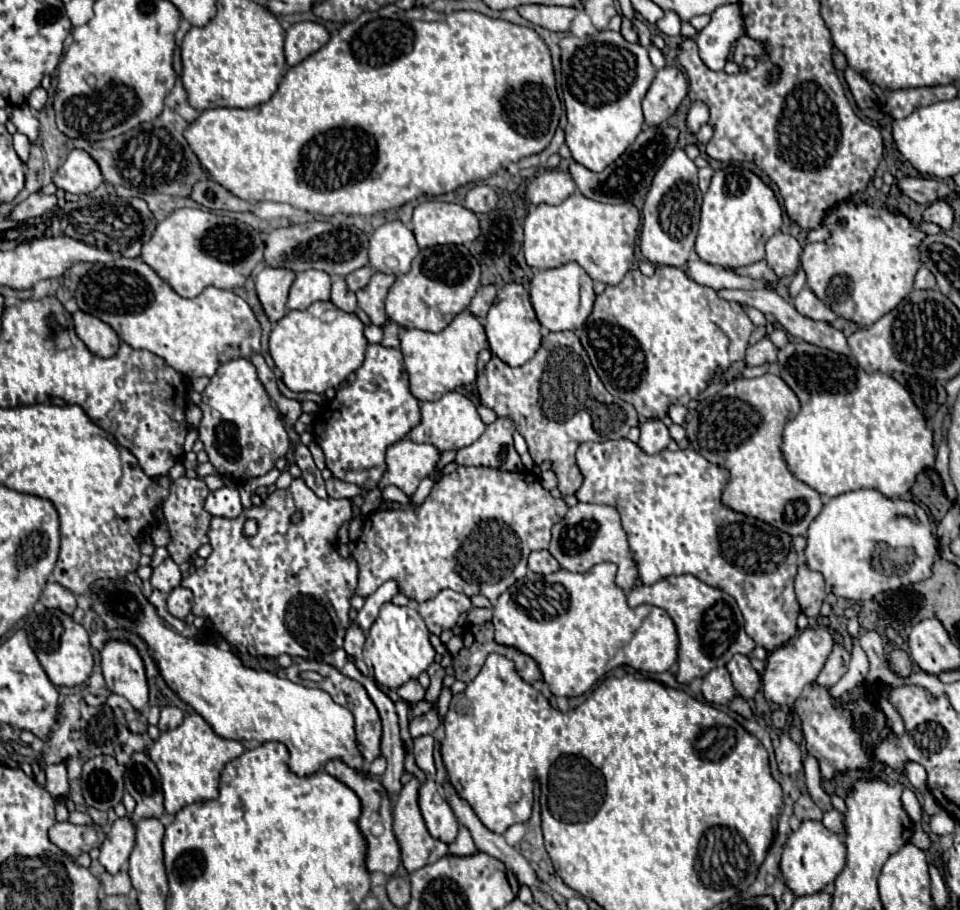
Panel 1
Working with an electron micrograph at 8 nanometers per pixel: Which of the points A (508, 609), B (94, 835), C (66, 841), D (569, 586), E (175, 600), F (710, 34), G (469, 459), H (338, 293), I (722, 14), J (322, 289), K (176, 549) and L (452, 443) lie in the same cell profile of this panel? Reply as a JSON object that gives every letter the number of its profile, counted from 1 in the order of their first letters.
{"A":1,"B":2,"C":2,"D":1,"E":3,"F":4,"G":5,"H":6,"I":4,"J":7,"K":8,"L":9}

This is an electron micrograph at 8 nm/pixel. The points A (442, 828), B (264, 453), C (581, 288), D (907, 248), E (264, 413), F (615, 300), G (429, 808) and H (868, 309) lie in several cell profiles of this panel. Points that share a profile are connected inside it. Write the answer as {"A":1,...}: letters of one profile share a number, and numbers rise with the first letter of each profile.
{"A":1,"B":2,"C":3,"D":4,"E":2,"F":5,"G":1,"H":4}

